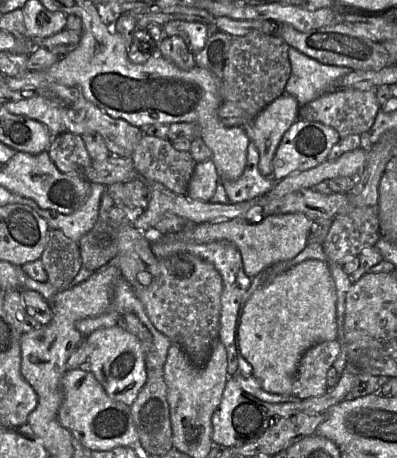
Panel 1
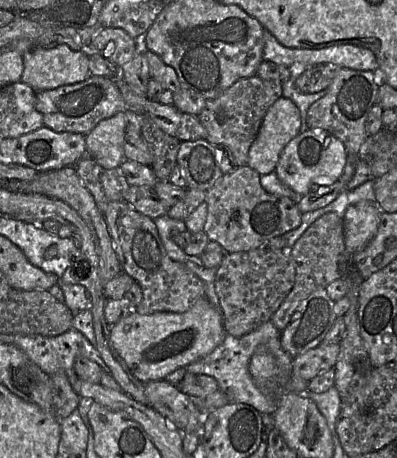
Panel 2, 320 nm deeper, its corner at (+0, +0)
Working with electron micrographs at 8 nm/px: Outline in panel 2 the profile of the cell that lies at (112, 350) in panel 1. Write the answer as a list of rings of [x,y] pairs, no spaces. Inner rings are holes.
[[[205,298],[182,313],[140,314],[132,311],[112,326],[110,344],[131,374],[142,383],[147,383],[164,380],[176,369],[186,368],[209,355],[223,342],[226,334],[220,310]]]

